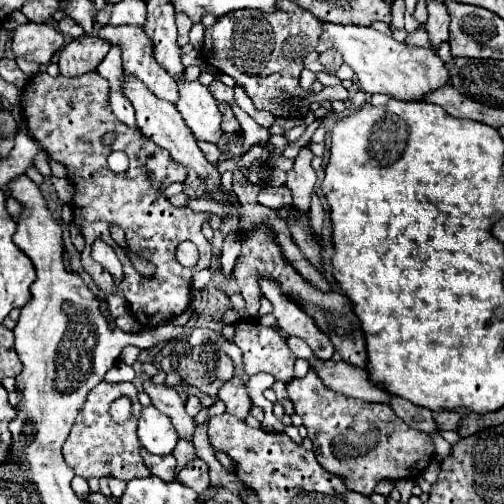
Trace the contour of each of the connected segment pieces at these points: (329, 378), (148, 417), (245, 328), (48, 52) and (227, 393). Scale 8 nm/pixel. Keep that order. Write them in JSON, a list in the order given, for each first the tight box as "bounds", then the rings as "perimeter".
[{"bounds":[308,357,390,403],"perimeter":[[[310,357],[308,363],[322,379],[322,383],[336,393],[356,397],[362,401],[372,401],[372,403],[388,403],[390,399],[388,393],[384,393],[384,389],[370,383],[368,373],[364,369],[356,369],[344,361],[336,363],[332,359],[328,363],[322,363],[316,357]]]},{"bounds":[138,407,178,455],"perimeter":[[[144,407],[138,419],[138,437],[146,451],[156,455],[168,455],[174,451],[178,433],[172,427],[168,415],[160,413],[156,407]]]},{"bounds":[232,321,296,383],"perimeter":[[[256,321],[236,323],[234,329],[236,333],[232,343],[238,345],[242,351],[242,363],[248,375],[264,371],[284,383],[292,379],[296,357],[288,349],[286,339],[280,331],[272,327],[262,327]]]},{"bounds":[12,23,64,65],"perimeter":[[[26,23],[14,31],[12,51],[26,61],[36,61],[40,65],[48,65],[58,51],[64,47],[64,35],[56,31],[52,25]]]},{"bounds":[218,377,250,419],"perimeter":[[[232,377],[230,381],[226,381],[220,391],[218,391],[218,397],[226,403],[226,411],[230,415],[236,415],[238,419],[246,419],[250,415],[250,397],[248,397],[248,391],[242,383],[240,377]]]}]

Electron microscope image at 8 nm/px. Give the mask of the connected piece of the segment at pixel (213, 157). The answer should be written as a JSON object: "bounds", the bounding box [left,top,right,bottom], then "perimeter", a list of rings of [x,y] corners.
{"bounds":[198,141,220,163],"perimeter":[[[198,141],[198,147],[202,149],[202,153],[206,155],[206,159],[210,163],[216,163],[218,157],[220,157],[220,149],[214,145],[214,143],[206,143],[206,141]]]}

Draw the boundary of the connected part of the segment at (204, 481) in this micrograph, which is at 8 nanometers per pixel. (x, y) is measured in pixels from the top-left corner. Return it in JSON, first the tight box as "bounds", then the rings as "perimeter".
{"bounds":[178,459,210,493],"perimeter":[[[192,459],[186,463],[186,467],[180,471],[178,481],[182,485],[188,485],[190,489],[194,489],[196,493],[202,493],[204,489],[208,489],[210,479],[208,479],[208,465],[202,459]]]}

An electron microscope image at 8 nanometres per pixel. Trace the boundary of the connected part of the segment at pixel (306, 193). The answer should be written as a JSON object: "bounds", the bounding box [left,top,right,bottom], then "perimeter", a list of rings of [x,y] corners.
{"bounds":[286,147,316,213],"perimeter":[[[302,147],[300,155],[296,157],[294,167],[288,171],[286,187],[292,193],[292,207],[296,207],[300,213],[310,211],[310,199],[314,193],[316,183],[316,171],[310,167],[312,151],[308,147]]]}

